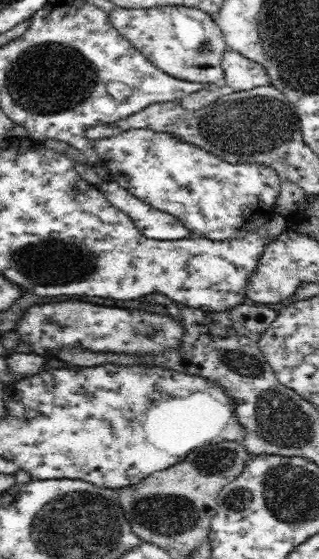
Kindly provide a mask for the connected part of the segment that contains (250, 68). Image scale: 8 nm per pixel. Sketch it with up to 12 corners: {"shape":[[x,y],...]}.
{"shape":[[239,52],[221,60],[224,90],[270,84],[266,69]]}

